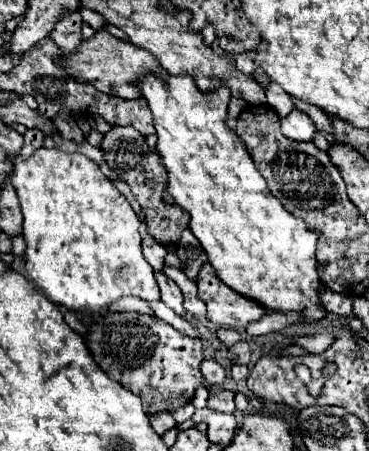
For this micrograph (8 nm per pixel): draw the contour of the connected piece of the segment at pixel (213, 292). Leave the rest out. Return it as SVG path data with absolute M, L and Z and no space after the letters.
M210 263L202 265L198 277L198 295L206 301L208 313L206 317L220 325L220 327L232 327L232 329L246 329L252 321L258 321L266 315L266 307L258 307L254 299L242 299L236 291L230 291L226 283L222 283L216 275Z

